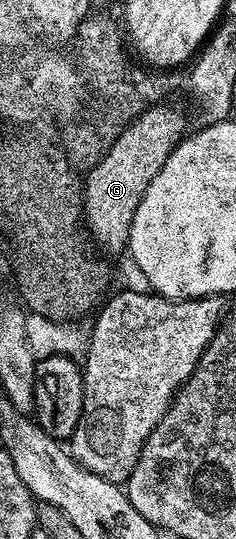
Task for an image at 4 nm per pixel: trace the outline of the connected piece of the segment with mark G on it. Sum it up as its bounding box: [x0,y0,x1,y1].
[84,101,187,251]

